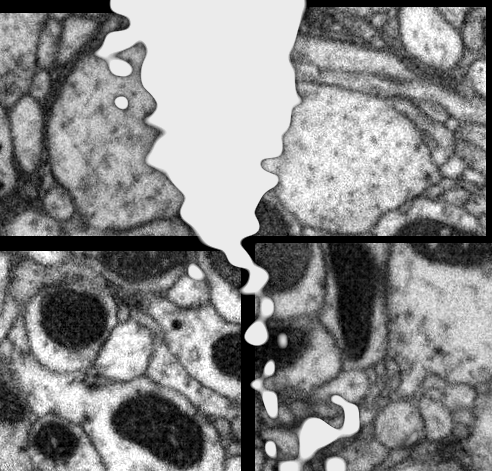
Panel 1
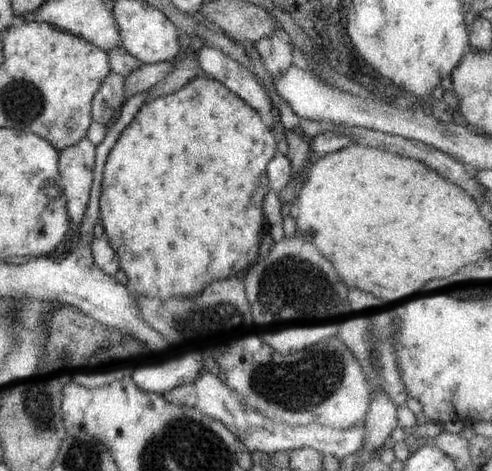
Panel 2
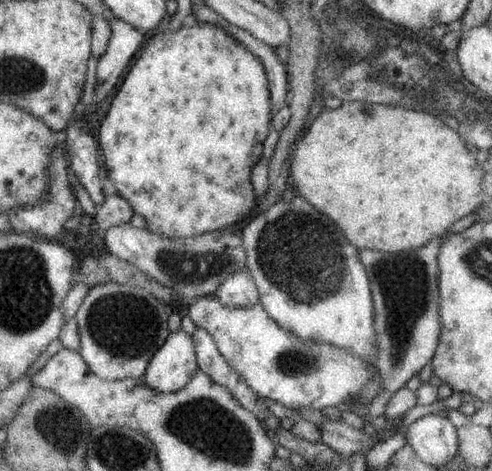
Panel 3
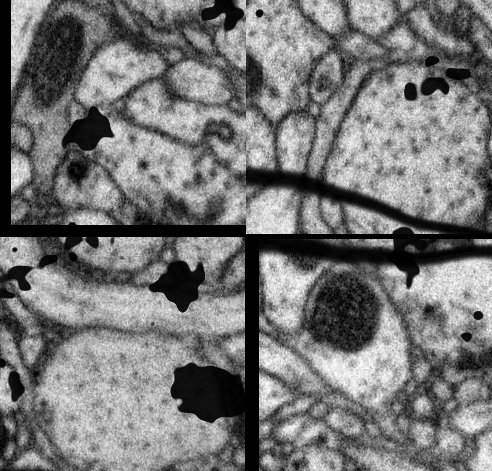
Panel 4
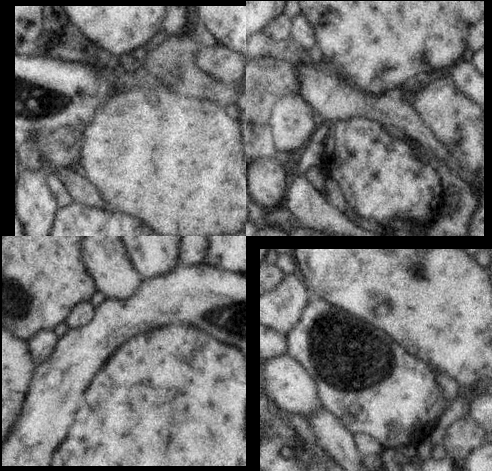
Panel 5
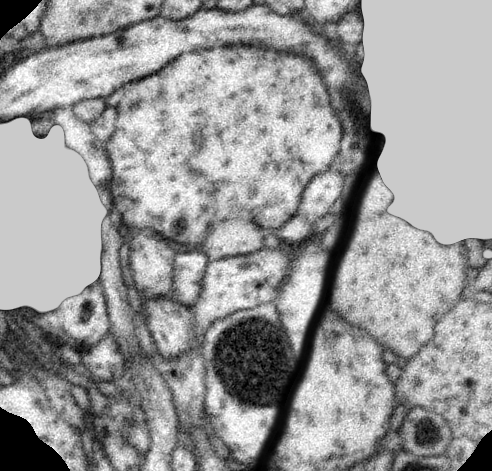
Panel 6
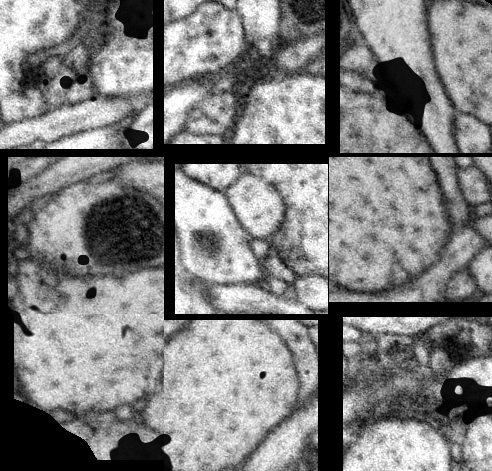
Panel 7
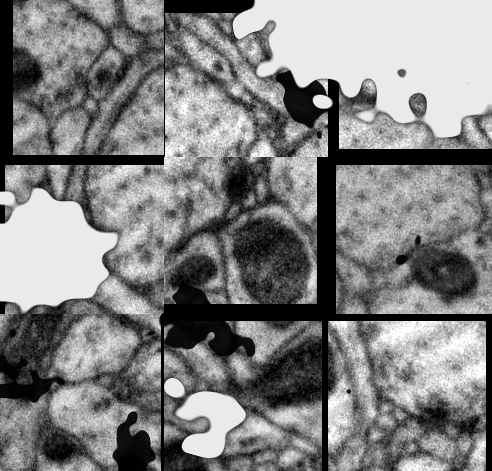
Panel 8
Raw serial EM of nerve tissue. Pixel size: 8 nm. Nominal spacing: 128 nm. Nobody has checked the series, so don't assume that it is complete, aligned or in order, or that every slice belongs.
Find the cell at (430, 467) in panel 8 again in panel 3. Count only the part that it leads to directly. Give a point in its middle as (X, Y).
(435, 440)

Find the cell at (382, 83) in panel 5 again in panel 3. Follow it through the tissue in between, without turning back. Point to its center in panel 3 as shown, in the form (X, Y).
(191, 121)

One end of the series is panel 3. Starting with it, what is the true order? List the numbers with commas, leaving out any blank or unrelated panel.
3, 1, 2, 8, 4, 7, 6, 5

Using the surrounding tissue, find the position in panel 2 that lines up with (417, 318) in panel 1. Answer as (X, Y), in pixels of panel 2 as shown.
(442, 359)

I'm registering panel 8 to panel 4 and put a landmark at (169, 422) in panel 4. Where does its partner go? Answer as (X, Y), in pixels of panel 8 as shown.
(430, 203)

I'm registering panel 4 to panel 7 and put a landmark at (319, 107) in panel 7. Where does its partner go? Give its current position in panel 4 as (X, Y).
(368, 217)

